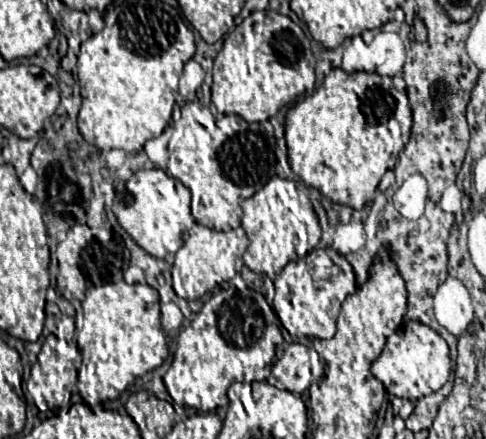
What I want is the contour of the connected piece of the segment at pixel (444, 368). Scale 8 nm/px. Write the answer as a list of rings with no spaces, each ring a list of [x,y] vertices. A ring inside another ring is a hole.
[[[418,321],[402,323],[396,333],[392,333],[386,341],[384,351],[370,367],[372,375],[380,379],[390,395],[402,399],[420,399],[432,391],[438,391],[450,375],[450,353],[446,341],[428,325],[420,325]]]

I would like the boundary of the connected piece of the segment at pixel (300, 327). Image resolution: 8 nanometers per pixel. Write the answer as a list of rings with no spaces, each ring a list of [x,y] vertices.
[[[330,247],[326,249],[332,263],[338,267],[338,273],[330,279],[312,279],[312,269],[306,259],[288,263],[278,279],[273,281],[269,277],[263,278],[263,294],[266,301],[278,313],[281,326],[294,337],[318,337],[318,339],[332,339],[337,330],[340,305],[346,295],[356,291],[356,277],[350,263]]]

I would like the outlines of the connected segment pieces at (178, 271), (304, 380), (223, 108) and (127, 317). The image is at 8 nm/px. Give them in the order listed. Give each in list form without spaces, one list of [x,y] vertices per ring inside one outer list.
[[[194,225],[188,233],[186,243],[178,253],[174,255],[174,264],[172,265],[172,286],[175,293],[188,301],[200,299],[204,293],[212,291],[218,283],[230,281],[241,270],[244,253],[238,257],[238,253],[232,249],[226,233],[208,229],[204,225]]]
[[[292,343],[286,347],[284,355],[276,361],[267,381],[278,389],[302,393],[312,383],[319,380],[324,374],[321,361],[308,361],[319,359],[313,347],[300,343]]]
[[[254,11],[250,13],[232,33],[226,35],[224,47],[214,59],[214,83],[211,86],[211,112],[216,119],[224,115],[240,115],[248,123],[262,123],[274,117],[284,105],[294,101],[300,95],[315,90],[316,59],[310,51],[310,39],[304,35],[300,25],[296,25],[290,17],[280,15],[278,11]]]
[[[106,283],[90,287],[82,308],[75,308],[75,336],[82,357],[77,388],[82,400],[93,406],[114,400],[144,373],[154,371],[168,357],[166,333],[160,327],[160,297],[150,285]]]

